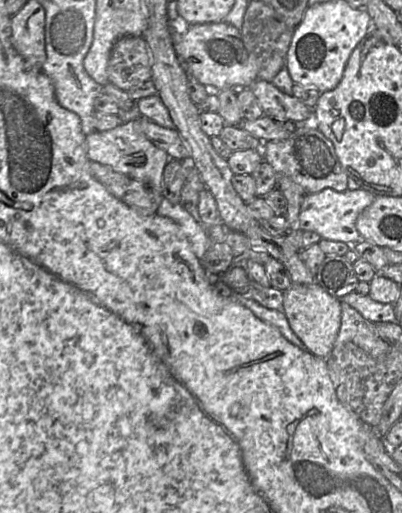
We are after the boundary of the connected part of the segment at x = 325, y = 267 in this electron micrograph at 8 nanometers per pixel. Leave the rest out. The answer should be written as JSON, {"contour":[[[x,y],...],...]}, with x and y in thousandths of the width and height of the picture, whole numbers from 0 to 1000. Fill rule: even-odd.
{"contour":[[[813,497],[794,519],[784,550],[841,583],[881,569],[896,548],[856,499]]]}

